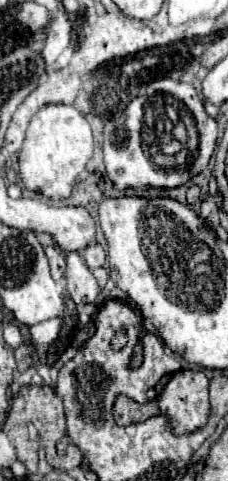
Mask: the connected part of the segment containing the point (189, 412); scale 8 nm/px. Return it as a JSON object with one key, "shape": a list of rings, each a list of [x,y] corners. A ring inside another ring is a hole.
{"shape":[[[190,368],[180,370],[166,384],[162,396],[158,398],[158,404],[160,404],[160,414],[168,418],[170,430],[174,434],[178,434],[178,436],[192,434],[206,426],[208,414],[210,414],[209,384],[210,378],[202,370],[190,370]]]}

